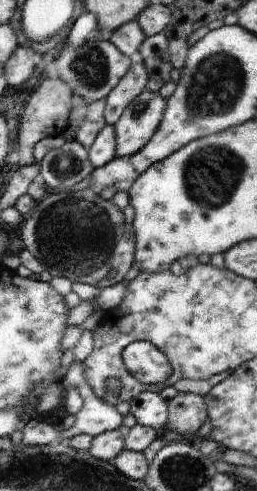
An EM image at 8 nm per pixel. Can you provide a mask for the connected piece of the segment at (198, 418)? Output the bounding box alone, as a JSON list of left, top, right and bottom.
[165,394,209,436]

